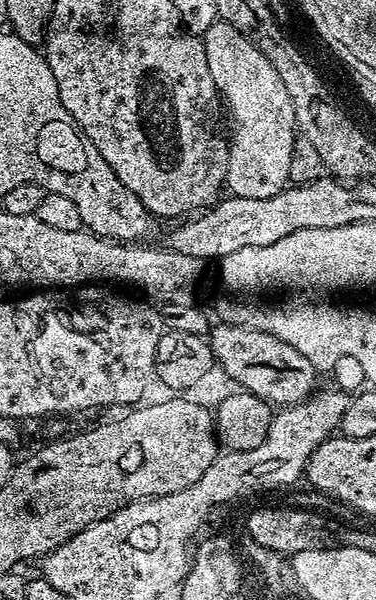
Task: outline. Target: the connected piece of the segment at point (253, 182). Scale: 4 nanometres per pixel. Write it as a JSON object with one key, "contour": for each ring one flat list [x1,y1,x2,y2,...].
{"contour":[[215,20,203,35,207,51,207,67,211,67,211,79,215,79,217,92,227,110,227,121,233,124,233,133,228,134,229,162,225,185,233,191,277,191,289,177,289,168,294,168,293,143,299,126,295,119,295,107,273,60,255,41,250,41,231,23]]}

